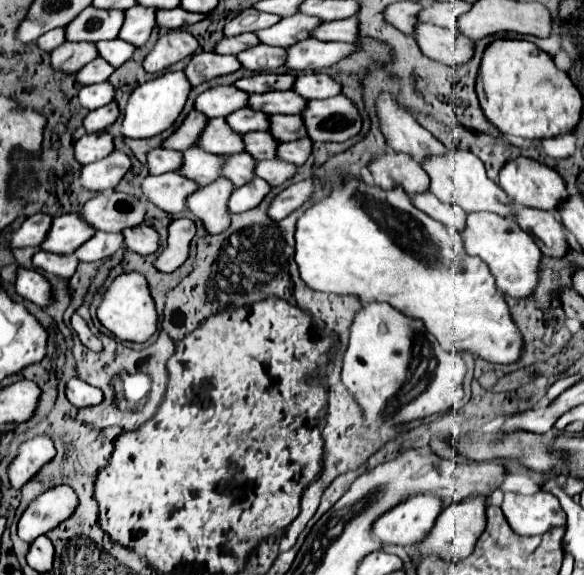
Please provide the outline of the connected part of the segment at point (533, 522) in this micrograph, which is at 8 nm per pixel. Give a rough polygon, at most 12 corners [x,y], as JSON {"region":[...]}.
{"region":[[548,491],[504,493],[500,509],[518,535],[566,523]]}

